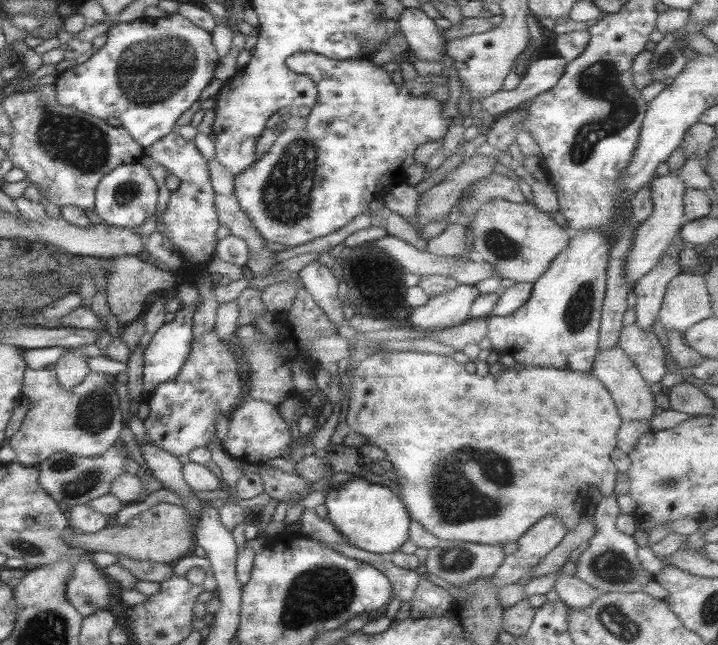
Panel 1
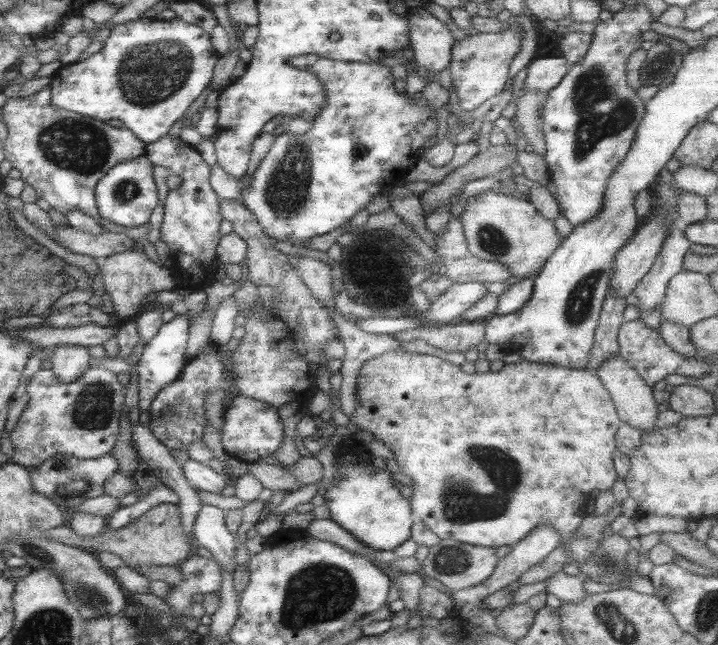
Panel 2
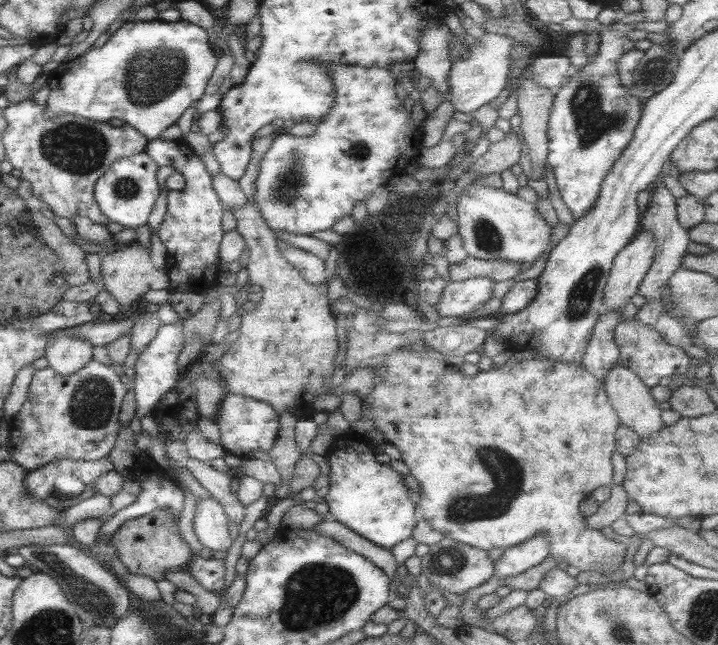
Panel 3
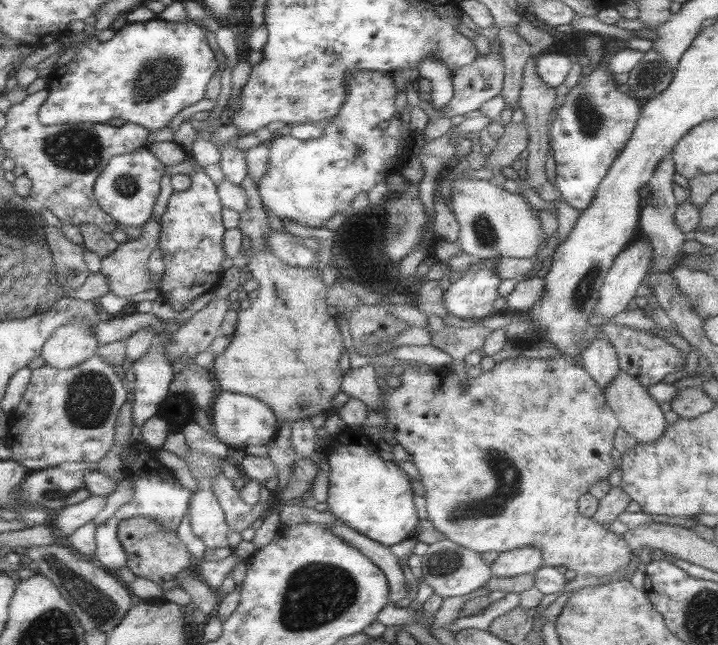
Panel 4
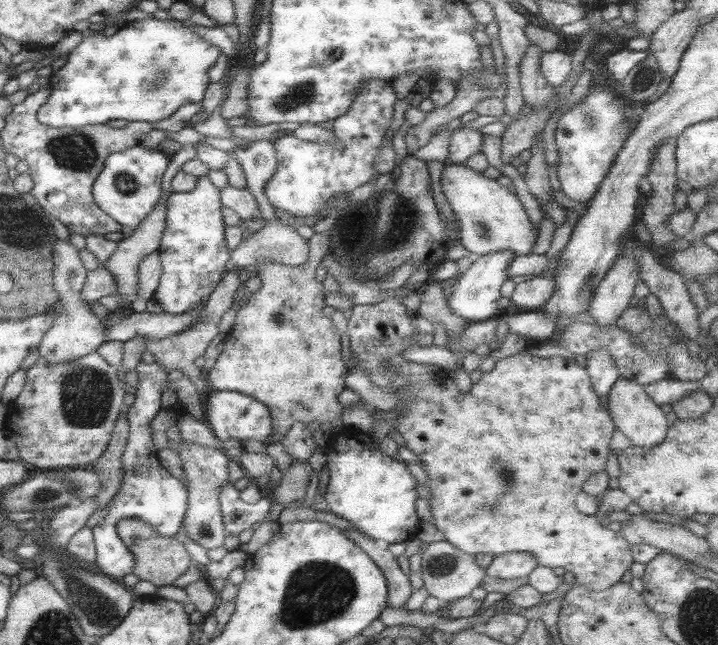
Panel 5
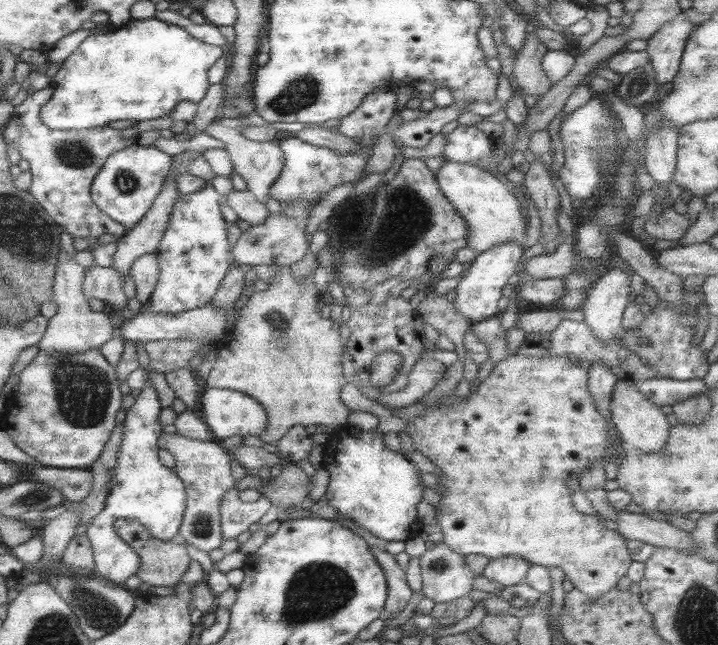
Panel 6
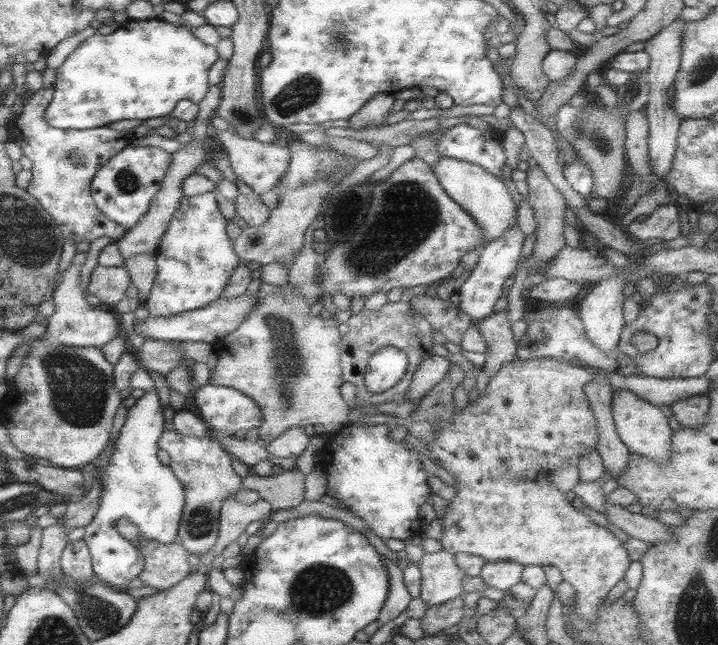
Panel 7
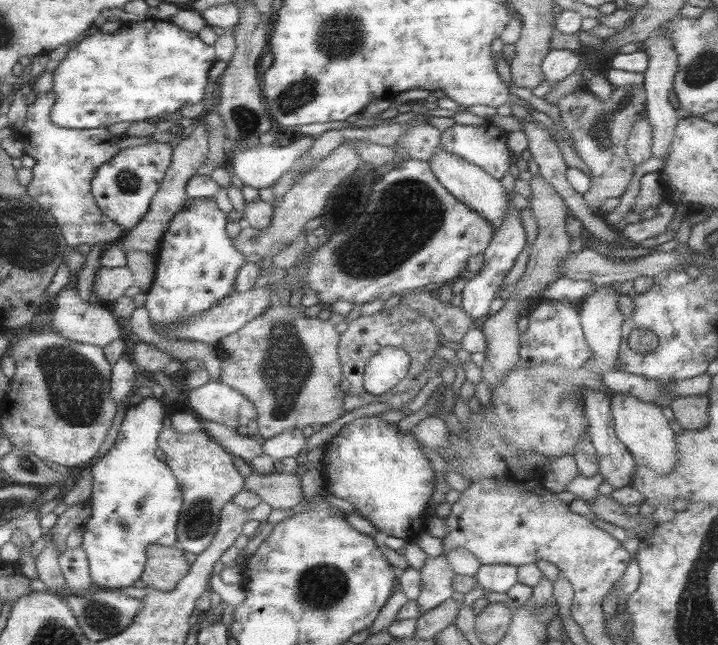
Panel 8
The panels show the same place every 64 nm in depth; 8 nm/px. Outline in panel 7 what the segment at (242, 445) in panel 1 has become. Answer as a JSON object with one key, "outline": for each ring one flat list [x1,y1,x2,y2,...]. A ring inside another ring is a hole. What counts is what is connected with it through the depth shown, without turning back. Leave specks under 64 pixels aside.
{"outline":[[207,384,193,395,191,408,208,428,219,433,234,435,238,430,247,432,262,424,260,407,238,390]]}

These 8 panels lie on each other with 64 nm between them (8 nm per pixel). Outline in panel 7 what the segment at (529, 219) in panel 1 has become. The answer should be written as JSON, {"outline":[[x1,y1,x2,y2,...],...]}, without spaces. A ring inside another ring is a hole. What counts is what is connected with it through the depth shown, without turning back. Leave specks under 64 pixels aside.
{"outline":[[441,156,433,166,440,186,453,198,483,230,483,244,493,241,512,225,517,225,517,208,502,178,486,172,481,166,457,158]]}

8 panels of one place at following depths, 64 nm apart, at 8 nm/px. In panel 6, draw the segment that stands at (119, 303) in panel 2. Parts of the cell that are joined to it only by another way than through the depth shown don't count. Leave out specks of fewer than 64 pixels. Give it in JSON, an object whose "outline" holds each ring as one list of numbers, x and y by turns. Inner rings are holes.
{"outline":[[184,159,180,161,175,169,166,176,163,182,161,191,157,194,157,197,150,205,148,212,143,216,140,223,138,223,133,229,129,229,127,233,121,237,117,243,117,251,114,253,111,267,119,270,123,274,123,290,126,293,128,299,136,296,135,284,130,276,130,265,136,258,144,256,144,254,152,254,157,252,159,242,161,241,164,231,167,229,167,224,173,209,173,204,179,197,178,189,176,188,176,179,179,174,188,172,188,164,192,159]]}

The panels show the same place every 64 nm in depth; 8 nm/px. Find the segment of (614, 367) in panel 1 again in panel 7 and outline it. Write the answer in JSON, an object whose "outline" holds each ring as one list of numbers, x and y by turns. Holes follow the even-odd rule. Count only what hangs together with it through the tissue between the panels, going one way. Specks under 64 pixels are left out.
{"outline":[[616,390,611,408,618,436,630,452,649,458,657,464,669,461,673,451,671,441,673,428,661,407,649,404,629,390]]}

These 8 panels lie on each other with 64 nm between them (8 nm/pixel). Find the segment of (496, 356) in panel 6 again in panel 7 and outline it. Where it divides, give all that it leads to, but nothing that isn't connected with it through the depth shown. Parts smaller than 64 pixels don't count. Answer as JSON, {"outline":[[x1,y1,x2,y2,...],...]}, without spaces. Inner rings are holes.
{"outline":[[507,307,476,323,480,336,484,338,487,345,486,361,482,369,490,378,502,369,502,365,518,360,516,354,518,348,514,342,511,324,508,320]]}

